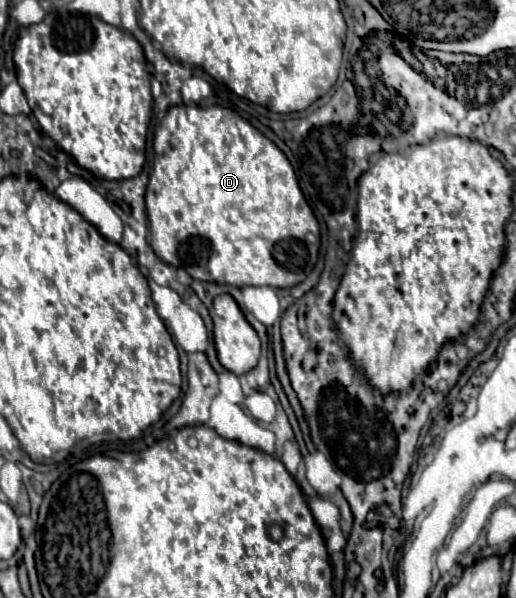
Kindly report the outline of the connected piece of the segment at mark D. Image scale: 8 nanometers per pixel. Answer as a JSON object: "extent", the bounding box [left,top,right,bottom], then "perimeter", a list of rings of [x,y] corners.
{"extent":[145,105,319,287],"perimeter":[[[173,105],[159,127],[155,129],[153,139],[155,149],[155,161],[145,193],[145,205],[147,205],[147,219],[149,219],[149,243],[159,259],[173,267],[183,267],[193,279],[199,281],[215,281],[215,283],[227,283],[233,287],[247,287],[247,285],[271,285],[271,287],[293,287],[301,283],[313,269],[317,255],[319,255],[319,223],[305,201],[301,187],[297,183],[295,171],[285,157],[285,153],[263,133],[259,133],[249,121],[245,121],[239,113],[227,107],[187,107],[187,105]]]}

